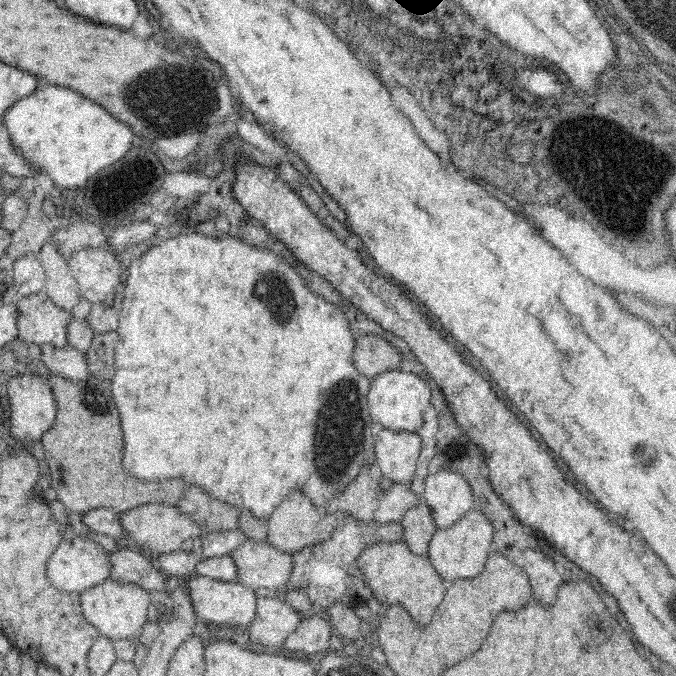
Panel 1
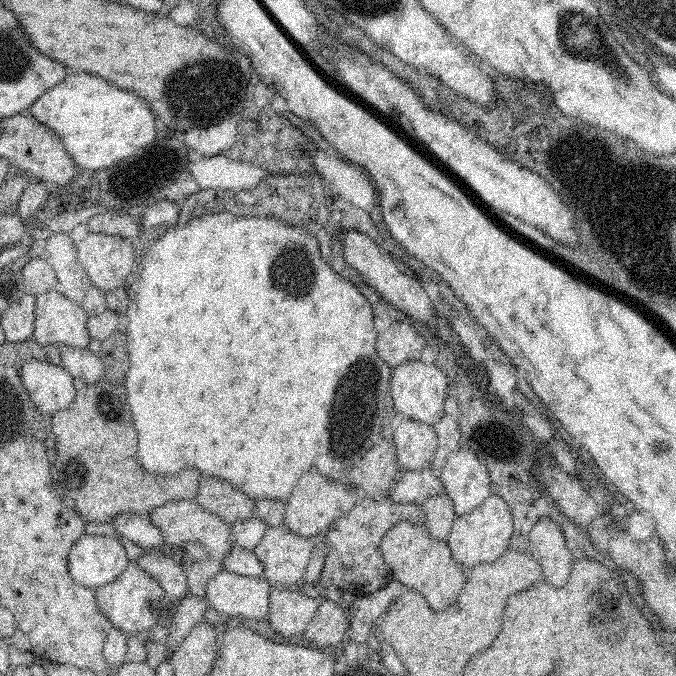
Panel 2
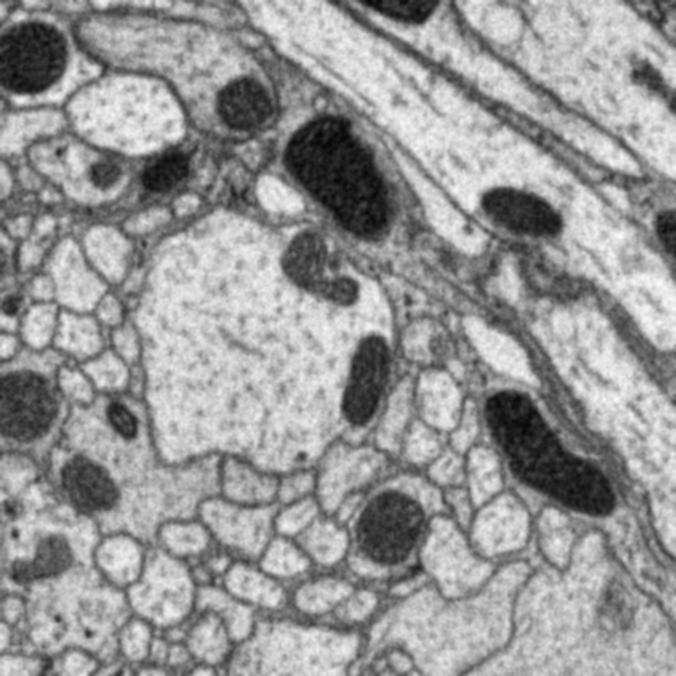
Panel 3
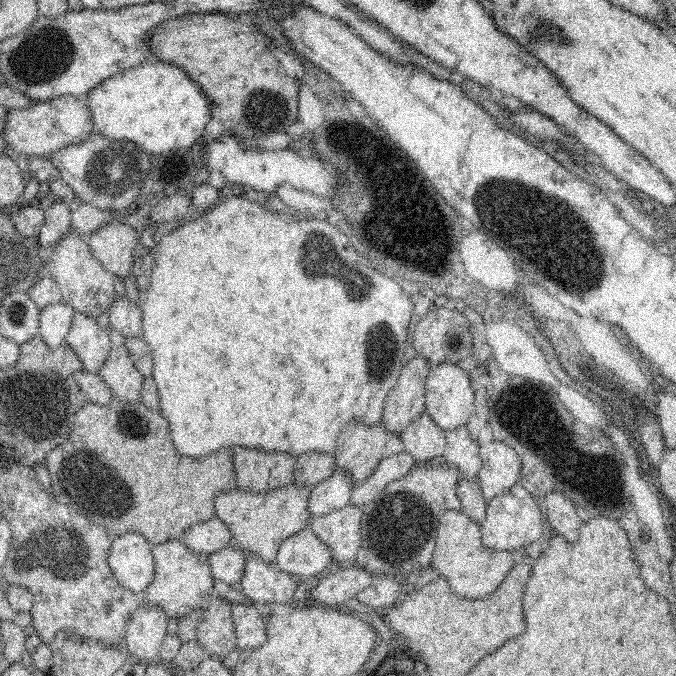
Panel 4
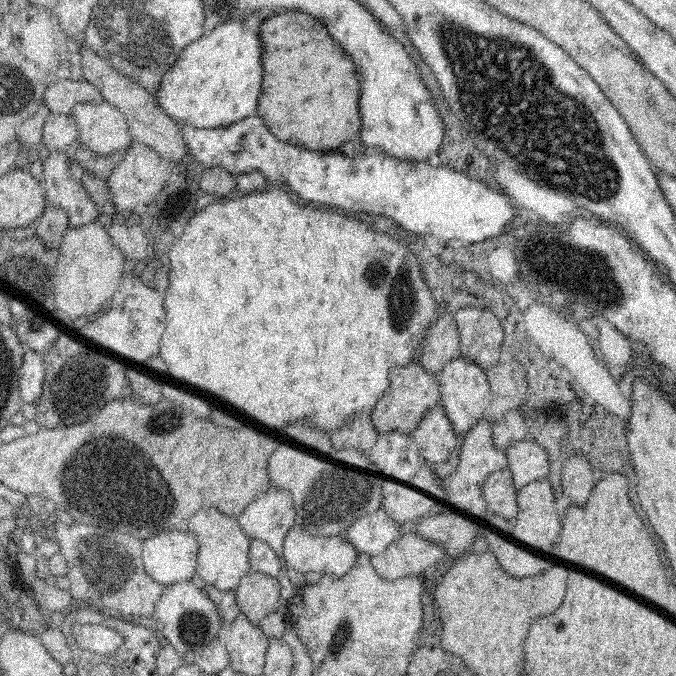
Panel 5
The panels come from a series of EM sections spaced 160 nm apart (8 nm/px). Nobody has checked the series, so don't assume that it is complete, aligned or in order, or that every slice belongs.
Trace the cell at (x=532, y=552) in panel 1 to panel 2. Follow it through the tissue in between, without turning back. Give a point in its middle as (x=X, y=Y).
(x=547, y=544)

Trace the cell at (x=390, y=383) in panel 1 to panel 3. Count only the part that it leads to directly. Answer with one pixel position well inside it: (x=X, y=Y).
(x=440, y=398)

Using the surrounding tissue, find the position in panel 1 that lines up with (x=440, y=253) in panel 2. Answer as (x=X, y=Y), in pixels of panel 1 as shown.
(x=429, y=265)

